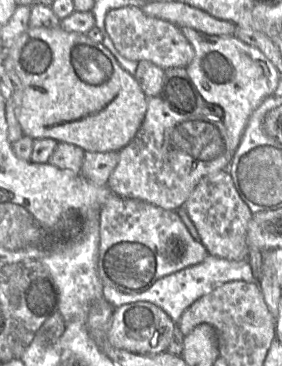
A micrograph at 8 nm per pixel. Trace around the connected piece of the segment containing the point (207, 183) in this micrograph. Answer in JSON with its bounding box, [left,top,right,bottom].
[184,170,252,261]

